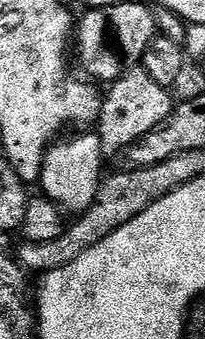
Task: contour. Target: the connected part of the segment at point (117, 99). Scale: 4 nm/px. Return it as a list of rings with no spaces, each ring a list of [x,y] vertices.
[[[132,67],[110,82],[106,90],[103,106],[99,112],[97,122],[97,132],[101,139],[101,147],[104,154],[111,155],[118,151],[126,150],[136,137],[144,137],[149,130],[157,125],[164,125],[169,119],[173,108],[172,90],[161,87],[161,83],[156,83],[141,67]]]

